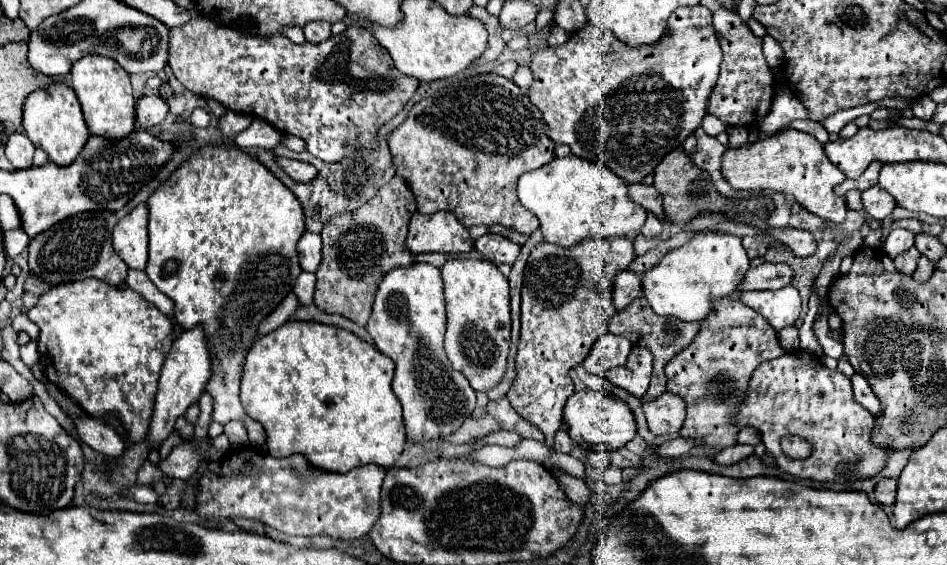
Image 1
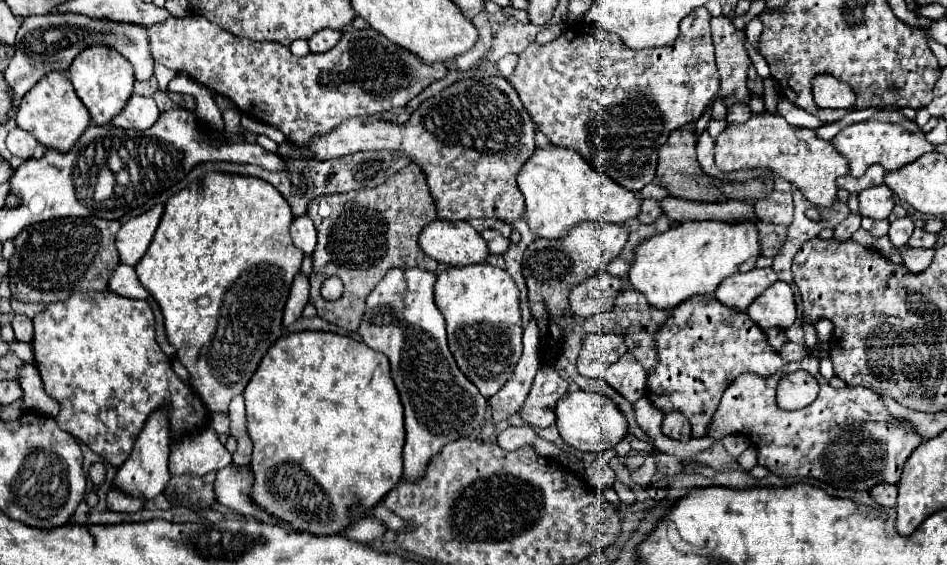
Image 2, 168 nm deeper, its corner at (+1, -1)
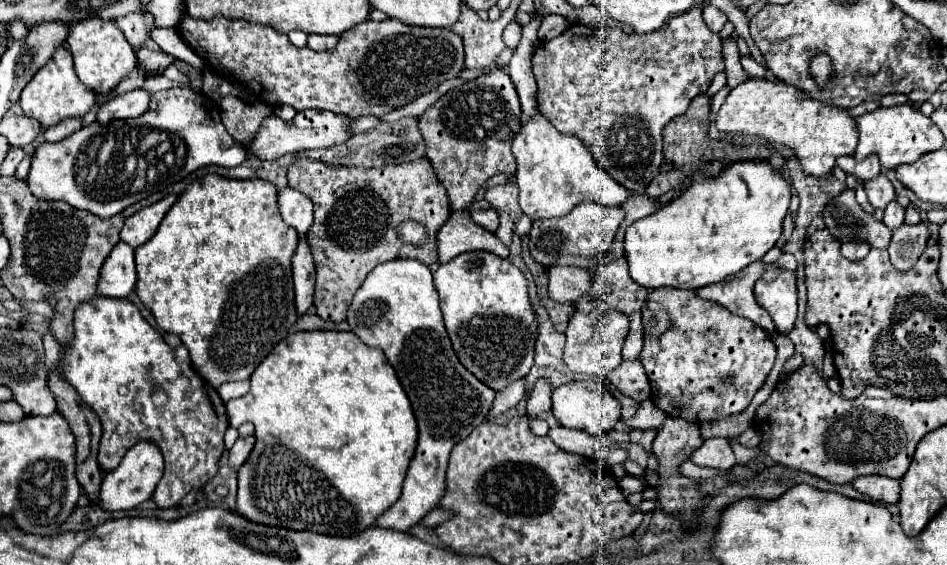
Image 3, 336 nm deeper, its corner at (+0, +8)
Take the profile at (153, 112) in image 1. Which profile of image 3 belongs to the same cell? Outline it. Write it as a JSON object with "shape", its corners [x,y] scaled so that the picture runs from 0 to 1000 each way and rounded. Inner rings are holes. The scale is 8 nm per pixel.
{"shape":[[[144,156],[110,181],[103,195],[103,212],[112,219],[116,212],[144,209],[144,205],[150,205],[156,195],[156,188],[158,188],[158,163],[152,156]]]}

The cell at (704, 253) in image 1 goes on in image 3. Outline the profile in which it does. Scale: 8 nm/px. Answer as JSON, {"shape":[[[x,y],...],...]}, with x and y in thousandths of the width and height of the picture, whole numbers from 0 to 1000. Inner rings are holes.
{"shape":[[[781,287],[773,290],[769,304],[762,304],[752,319],[731,319],[731,329],[714,354],[669,393],[661,407],[659,446],[665,471],[665,488],[676,506],[686,513],[699,506],[737,513],[741,506],[756,503],[803,460],[819,432],[826,414],[826,393],[832,375],[832,361],[834,322],[828,315],[826,301],[817,301],[809,287]]]}

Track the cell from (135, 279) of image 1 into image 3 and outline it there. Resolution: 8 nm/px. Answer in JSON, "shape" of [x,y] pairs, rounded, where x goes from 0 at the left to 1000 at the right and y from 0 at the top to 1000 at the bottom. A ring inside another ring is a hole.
{"shape":[[[125,428],[116,453],[110,464],[103,496],[103,520],[116,527],[133,527],[144,510],[144,471],[141,471],[141,442]]]}

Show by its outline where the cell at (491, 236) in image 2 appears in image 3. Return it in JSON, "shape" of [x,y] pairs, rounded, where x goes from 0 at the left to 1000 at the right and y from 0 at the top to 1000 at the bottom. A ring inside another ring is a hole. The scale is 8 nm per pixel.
{"shape":[[[522,368],[501,375],[501,379],[498,379],[498,389],[501,389],[503,396],[511,400],[511,404],[517,407],[517,411],[524,411],[524,407],[526,407],[526,396],[528,396],[528,382],[526,382],[526,375],[524,375]]]}

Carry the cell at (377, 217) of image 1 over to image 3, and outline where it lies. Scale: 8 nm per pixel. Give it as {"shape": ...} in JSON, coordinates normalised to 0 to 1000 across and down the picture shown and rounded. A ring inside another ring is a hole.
{"shape":[[[319,280],[306,294],[304,319],[306,333],[323,343],[332,358],[332,396],[323,421],[336,485],[332,538],[340,566],[365,566],[374,517],[399,467],[416,453],[441,457],[452,471],[463,464],[460,411],[473,389],[475,361],[452,280],[410,297],[351,297]],[[429,389],[444,393],[450,404],[448,432],[439,435],[422,421],[420,404]]]}

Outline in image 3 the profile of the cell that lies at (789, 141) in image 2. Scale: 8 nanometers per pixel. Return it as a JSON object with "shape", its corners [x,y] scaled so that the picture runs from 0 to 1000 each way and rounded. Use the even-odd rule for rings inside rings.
{"shape":[[[794,138],[777,152],[765,177],[754,216],[765,237],[803,241],[811,251],[836,262],[849,304],[864,319],[870,319],[876,308],[887,276],[902,273],[906,255],[904,216],[893,195],[870,188],[860,177],[851,181],[851,170],[847,170],[845,159],[809,138]]]}

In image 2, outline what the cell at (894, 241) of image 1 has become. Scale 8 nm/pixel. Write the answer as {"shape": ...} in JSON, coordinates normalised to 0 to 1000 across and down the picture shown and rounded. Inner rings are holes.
{"shape":[[[951,384],[951,388],[947,388],[947,391],[941,395],[937,419],[939,419],[939,427],[941,427],[945,437],[954,437],[954,434],[960,427],[964,405],[966,405],[966,402],[964,402],[964,391],[962,391],[960,384]]]}

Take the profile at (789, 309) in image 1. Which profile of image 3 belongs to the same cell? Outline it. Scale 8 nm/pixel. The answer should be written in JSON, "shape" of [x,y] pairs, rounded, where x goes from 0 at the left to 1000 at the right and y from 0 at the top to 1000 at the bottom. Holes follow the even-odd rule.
{"shape":[[[813,467],[811,481],[798,499],[798,535],[809,545],[819,573],[819,584],[830,591],[836,584],[841,566],[843,524],[841,524],[841,485],[824,478]]]}

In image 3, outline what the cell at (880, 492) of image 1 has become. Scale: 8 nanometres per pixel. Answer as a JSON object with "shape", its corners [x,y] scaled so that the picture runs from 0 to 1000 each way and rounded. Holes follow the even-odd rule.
{"shape":[[[908,842],[900,853],[900,860],[906,871],[919,878],[923,888],[946,892],[950,881],[950,853],[936,842]]]}

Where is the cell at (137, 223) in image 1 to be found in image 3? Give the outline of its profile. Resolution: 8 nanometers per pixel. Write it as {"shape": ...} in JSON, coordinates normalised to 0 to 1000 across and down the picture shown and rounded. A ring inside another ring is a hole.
{"shape":[[[180,343],[175,350],[171,350],[169,358],[154,365],[150,372],[146,372],[144,379],[139,379],[137,386],[133,386],[129,407],[127,407],[127,421],[129,428],[133,428],[139,439],[146,439],[150,432],[154,432],[167,407],[167,396],[171,393],[173,379],[180,372],[180,365],[186,358],[186,347]]]}

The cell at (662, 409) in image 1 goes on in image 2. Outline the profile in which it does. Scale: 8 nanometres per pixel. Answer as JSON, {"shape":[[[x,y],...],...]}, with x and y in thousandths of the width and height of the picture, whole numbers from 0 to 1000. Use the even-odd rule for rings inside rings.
{"shape":[[[706,731],[700,738],[700,766],[706,777],[715,777],[715,781],[730,777],[730,756],[725,752],[725,742],[719,731]]]}

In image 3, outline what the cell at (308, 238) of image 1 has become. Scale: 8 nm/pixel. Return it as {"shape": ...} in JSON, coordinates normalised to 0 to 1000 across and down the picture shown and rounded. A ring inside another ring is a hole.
{"shape":[[[300,333],[294,340],[294,365],[296,365],[296,379],[298,379],[300,393],[304,400],[313,404],[313,411],[317,418],[323,418],[332,393],[329,354],[325,354],[325,347],[321,347],[319,340]]]}

